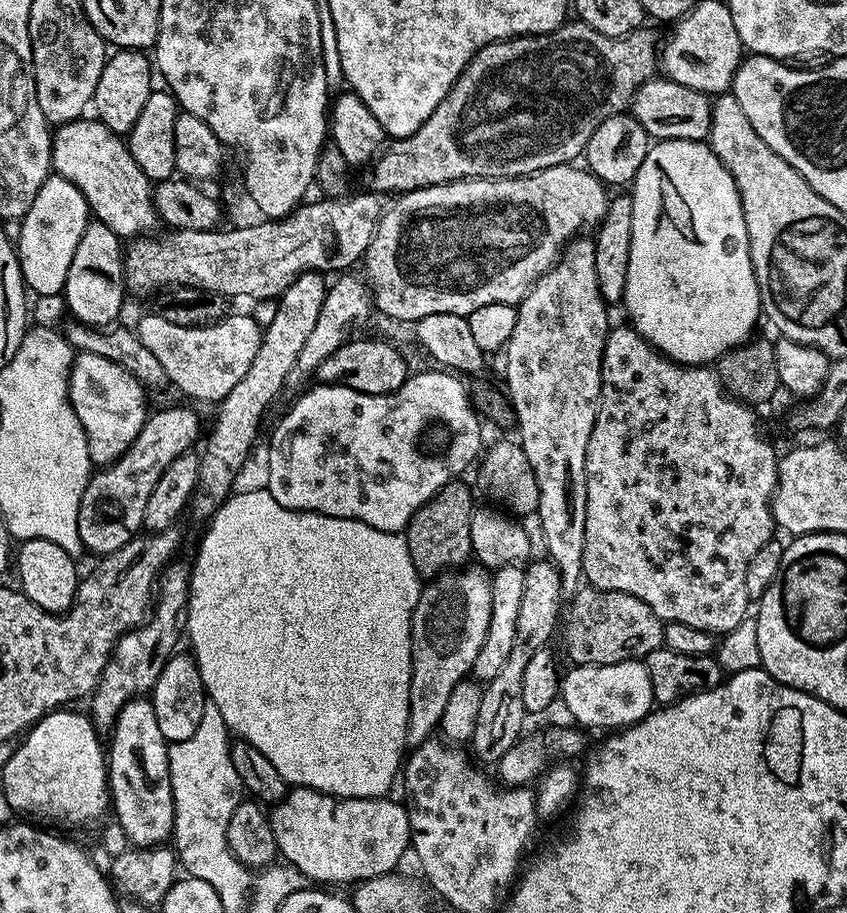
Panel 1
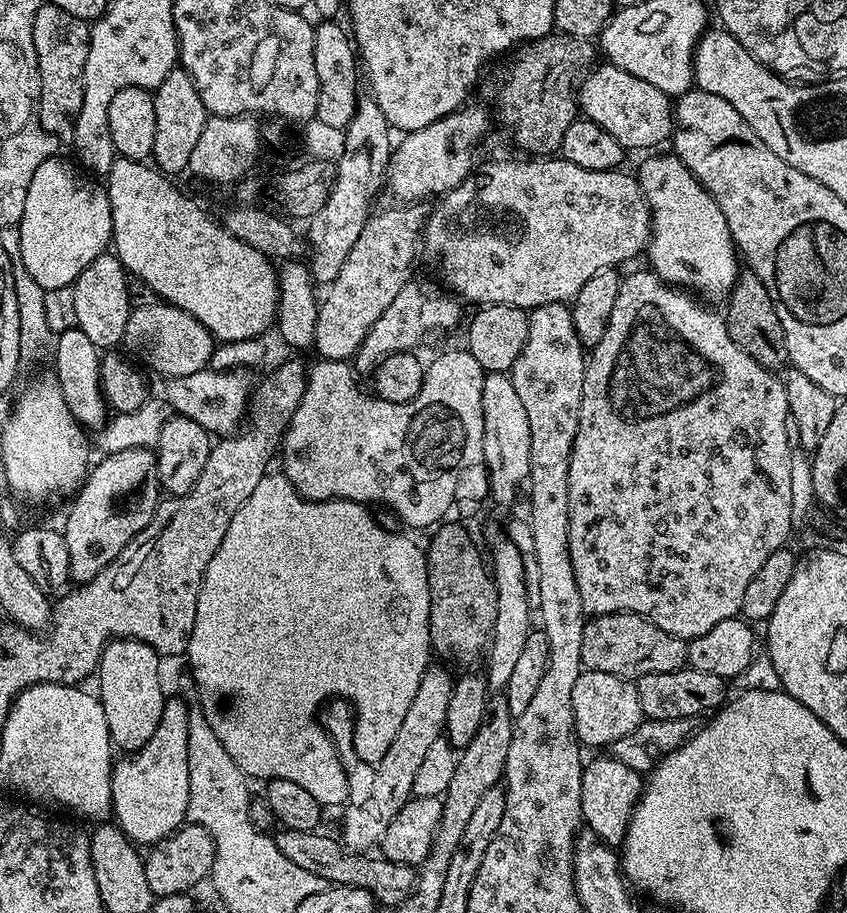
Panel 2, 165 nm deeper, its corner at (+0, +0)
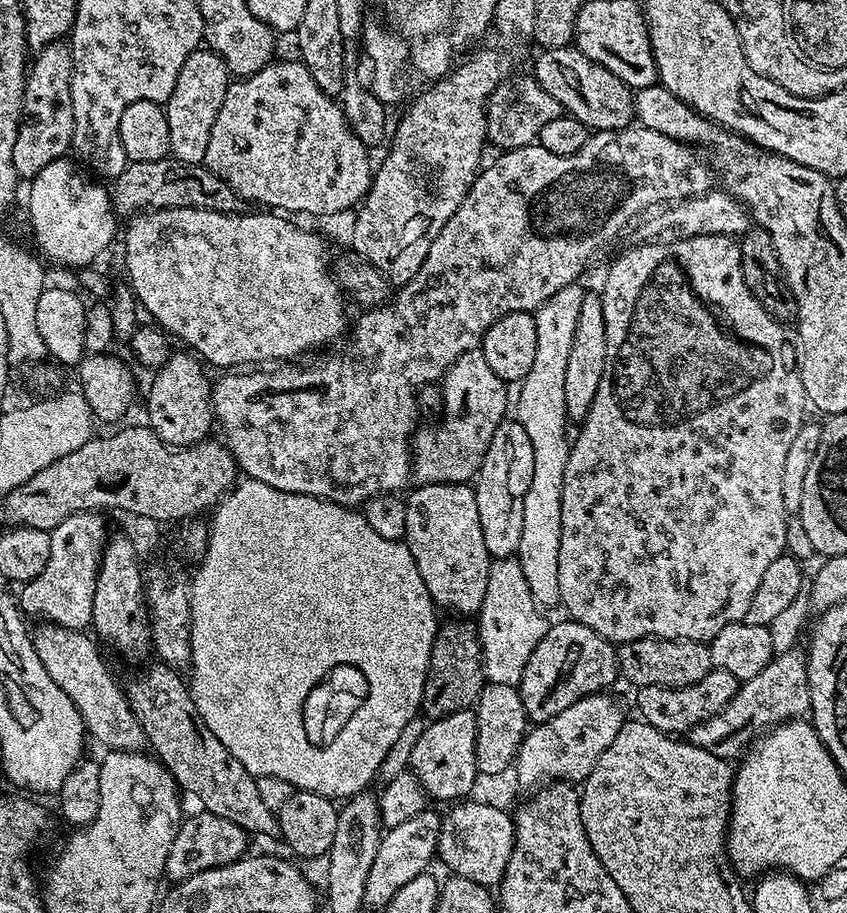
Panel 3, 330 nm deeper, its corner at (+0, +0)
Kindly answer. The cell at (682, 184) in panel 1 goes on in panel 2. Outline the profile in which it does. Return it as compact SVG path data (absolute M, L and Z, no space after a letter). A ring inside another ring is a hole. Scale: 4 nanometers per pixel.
M660 154L649 155L652 157L638 171L640 188L652 209L652 239L646 249L651 271L667 284L695 290L701 297L727 297L738 279L738 253L730 226L726 226L716 199L698 183L679 156L656 155Z

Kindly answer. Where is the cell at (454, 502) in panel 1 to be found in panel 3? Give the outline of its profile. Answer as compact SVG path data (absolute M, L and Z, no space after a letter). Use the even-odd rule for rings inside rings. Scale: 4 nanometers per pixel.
M468 618L449 620L452 620L449 624L441 623L437 627L434 646L430 650L430 662L424 683L424 699L420 701L420 712L429 721L446 718L463 708L472 708L486 683L484 652L480 648L477 625Z

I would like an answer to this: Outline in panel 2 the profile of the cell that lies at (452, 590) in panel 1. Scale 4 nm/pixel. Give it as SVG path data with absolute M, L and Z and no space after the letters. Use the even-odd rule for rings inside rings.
M430 666L424 671L418 694L414 694L414 702L410 702L410 710L406 710L406 718L402 718L402 726L398 734L394 734L390 750L382 754L382 758L373 767L369 780L360 780L350 786L350 799L343 809L344 836L342 835L343 846L349 852L367 853L372 850L368 848L375 844L377 847L381 843L390 822L412 796L414 778L418 775L431 744L445 735L446 709L450 706L454 676L447 672L447 667L444 668Z

